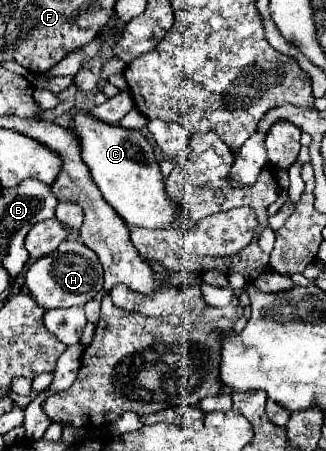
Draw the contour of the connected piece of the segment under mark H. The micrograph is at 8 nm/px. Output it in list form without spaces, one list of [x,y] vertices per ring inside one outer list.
[[[78,239],[62,241],[54,253],[32,263],[24,275],[24,281],[42,309],[84,305],[94,299],[94,295],[100,293],[104,287],[102,265],[98,261],[98,255],[92,249],[84,247],[84,243],[80,243]]]

